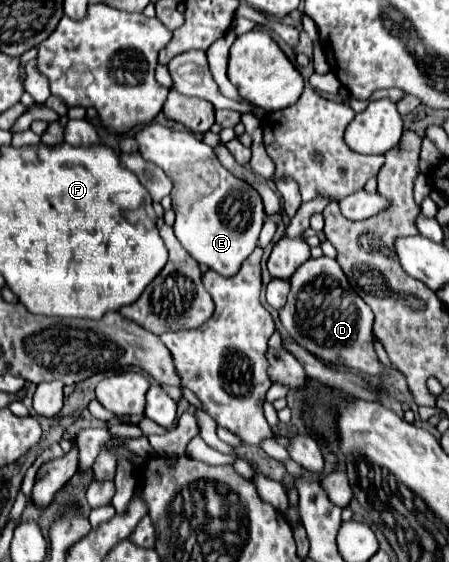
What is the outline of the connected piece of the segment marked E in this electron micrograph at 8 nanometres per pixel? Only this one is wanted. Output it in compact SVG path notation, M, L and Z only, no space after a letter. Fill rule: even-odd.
M147 124L137 132L139 154L157 164L173 182L171 202L175 210L175 236L181 246L207 268L233 276L241 262L255 250L265 220L263 200L255 188L221 166L211 146L203 144L189 130L173 130L161 124ZM205 188L213 188L205 194Z

